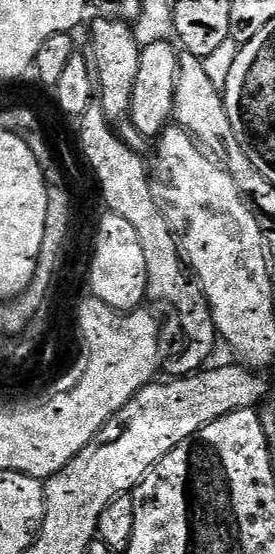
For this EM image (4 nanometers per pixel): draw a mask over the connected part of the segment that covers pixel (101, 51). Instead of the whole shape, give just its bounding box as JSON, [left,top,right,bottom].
[89,16,141,124]

